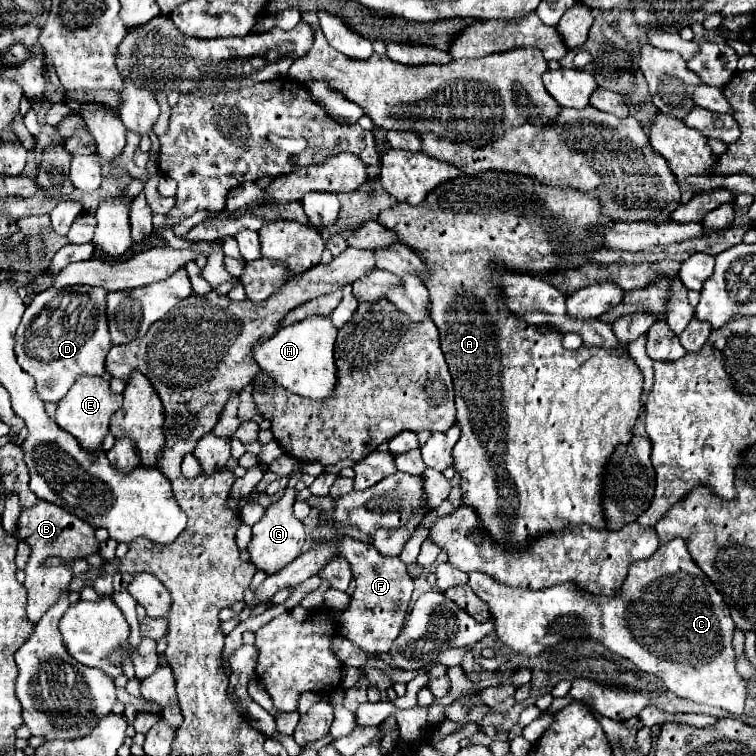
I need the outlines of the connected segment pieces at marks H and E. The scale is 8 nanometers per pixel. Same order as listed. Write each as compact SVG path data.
M309 316L301 322L281 326L271 338L253 346L253 360L261 372L271 376L285 390L307 398L329 398L335 388L335 360L333 344L337 328L325 316Z
M81 374L75 384L71 386L71 390L67 392L67 396L63 400L57 402L57 414L55 414L55 422L69 432L71 436L75 436L79 440L81 446L85 446L85 450L95 452L101 450L103 438L109 430L109 418L115 410L121 408L121 394L115 394L109 390L109 382L103 380L101 376L89 376L89 374Z

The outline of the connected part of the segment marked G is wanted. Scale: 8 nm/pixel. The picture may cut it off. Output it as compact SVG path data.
M287 488L285 496L279 498L275 504L267 506L263 518L253 526L253 538L247 546L247 552L251 556L251 562L259 570L265 570L267 574L279 572L285 564L293 562L301 554L301 548L305 544L305 526L293 514L293 504L295 504L295 490Z

